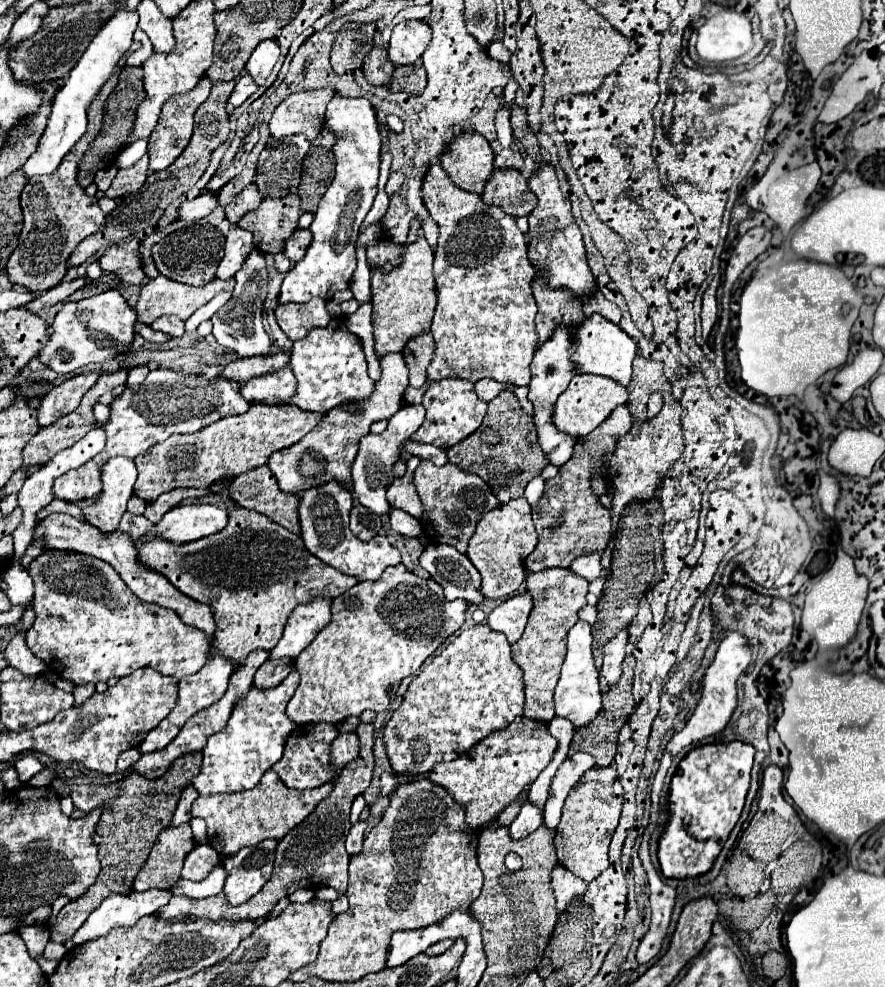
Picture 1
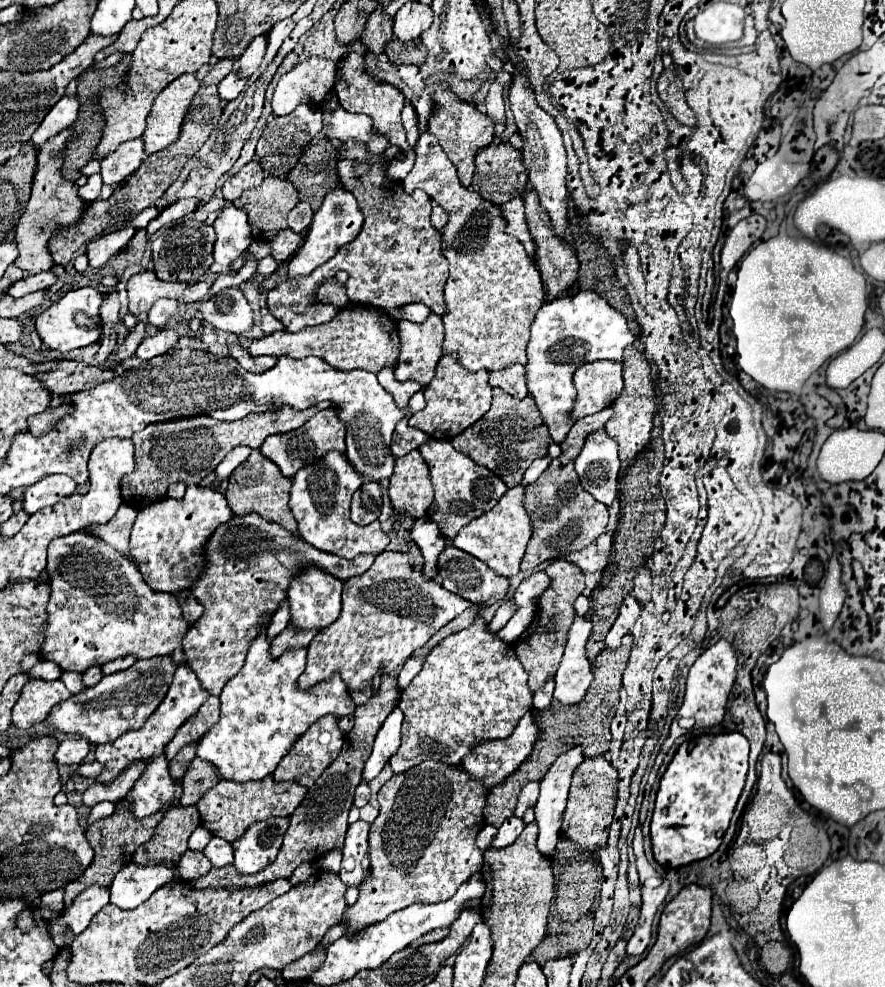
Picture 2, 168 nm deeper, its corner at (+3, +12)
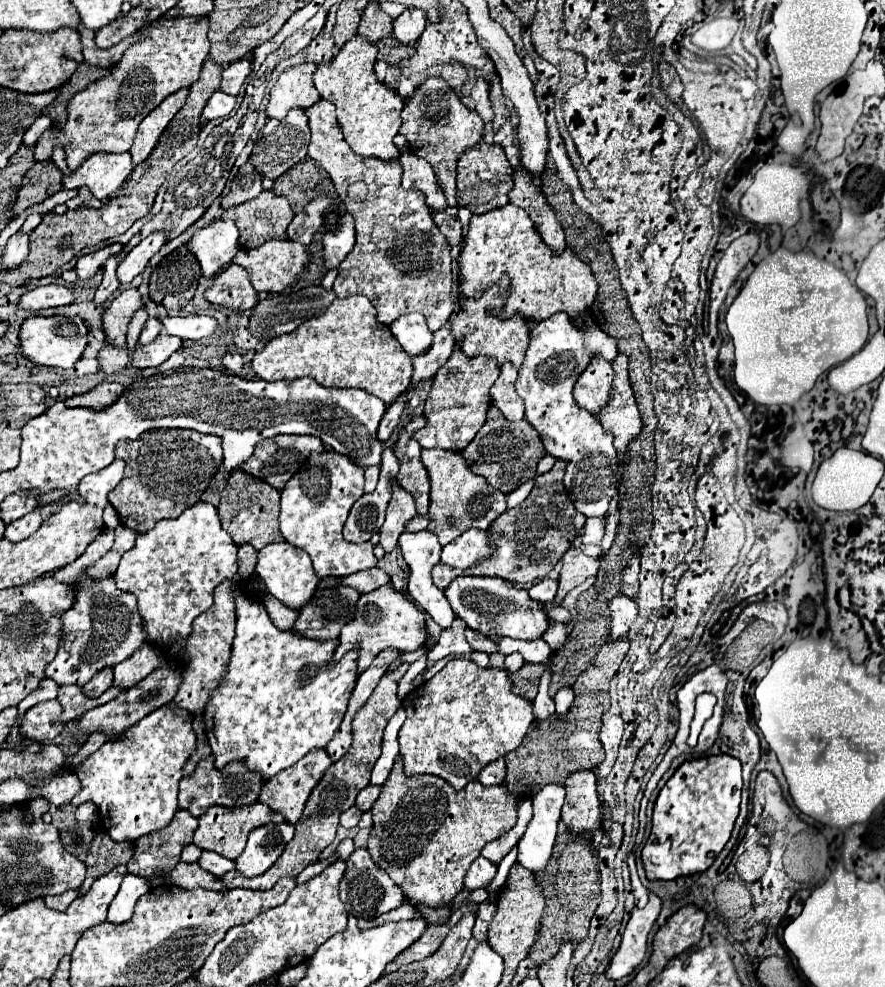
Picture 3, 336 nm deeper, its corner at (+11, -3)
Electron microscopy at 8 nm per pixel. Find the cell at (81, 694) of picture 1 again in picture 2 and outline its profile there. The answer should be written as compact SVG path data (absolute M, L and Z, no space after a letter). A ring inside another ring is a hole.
M93 666L93 668L89 668L89 670L83 674L83 684L85 684L85 686L95 686L101 678L103 678L101 666Z

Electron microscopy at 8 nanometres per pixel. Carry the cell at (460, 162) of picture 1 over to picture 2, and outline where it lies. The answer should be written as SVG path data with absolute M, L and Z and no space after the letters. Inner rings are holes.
M439 84L435 88L435 94L433 94L433 110L431 110L431 116L429 116L429 124L427 124L427 130L439 140L441 148L445 150L445 154L449 156L449 160L455 164L457 168L457 174L459 174L459 180L461 180L461 186L469 186L471 180L473 180L473 172L475 172L475 154L489 146L491 140L493 140L493 120L483 114L477 106L461 100L449 86L445 84Z

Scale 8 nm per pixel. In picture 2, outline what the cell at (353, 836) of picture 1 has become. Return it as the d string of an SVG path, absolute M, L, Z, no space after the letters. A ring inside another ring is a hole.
M357 820L349 826L345 846L343 846L343 862L339 876L347 886L359 886L369 876L369 824Z

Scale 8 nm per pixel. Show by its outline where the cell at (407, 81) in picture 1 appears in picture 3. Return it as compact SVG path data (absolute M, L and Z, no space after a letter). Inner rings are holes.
M391 35L385 37L385 39L379 39L379 41L377 41L377 47L379 47L377 59L379 59L379 61L385 61L385 63L389 63L389 65L397 65L397 63L401 63L401 61L405 61L405 59L411 59L411 57L413 57L413 51L415 51L415 47L397 43Z

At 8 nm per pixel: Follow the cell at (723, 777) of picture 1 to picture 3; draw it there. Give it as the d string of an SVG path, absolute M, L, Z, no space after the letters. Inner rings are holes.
M711 755L685 761L659 791L653 807L651 835L643 847L649 881L677 879L711 867L731 837L741 801L741 761L731 755Z

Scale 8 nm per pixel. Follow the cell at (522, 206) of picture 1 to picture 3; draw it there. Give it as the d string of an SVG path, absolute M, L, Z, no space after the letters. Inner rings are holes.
M479 143L465 151L457 165L457 199L461 207L469 207L473 213L487 213L491 209L505 207L507 195L513 187L513 167L505 155L493 155L493 145Z

